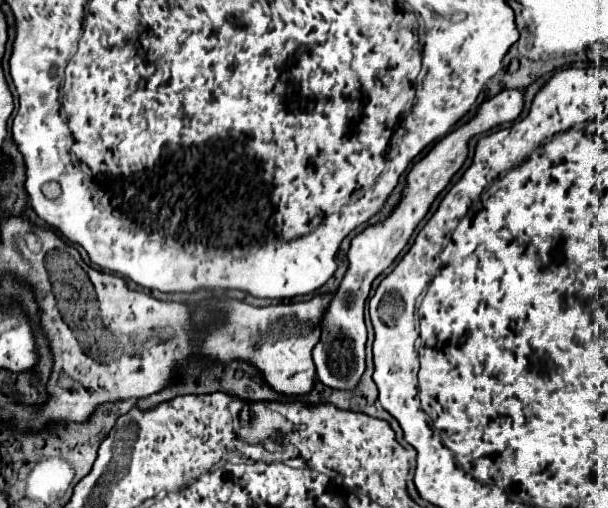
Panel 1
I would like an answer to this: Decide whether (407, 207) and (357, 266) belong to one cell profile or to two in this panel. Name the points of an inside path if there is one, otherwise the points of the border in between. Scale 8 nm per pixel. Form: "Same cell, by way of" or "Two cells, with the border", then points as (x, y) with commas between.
Same cell, by way of (381, 235)

